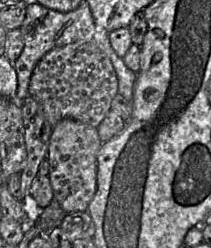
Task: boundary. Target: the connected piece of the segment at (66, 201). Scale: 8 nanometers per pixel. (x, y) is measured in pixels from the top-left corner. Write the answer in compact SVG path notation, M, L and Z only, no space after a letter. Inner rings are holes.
M64 118L53 128L48 147L50 183L53 198L66 214L85 211L93 199L97 185L97 157L102 142L97 129L83 122Z

